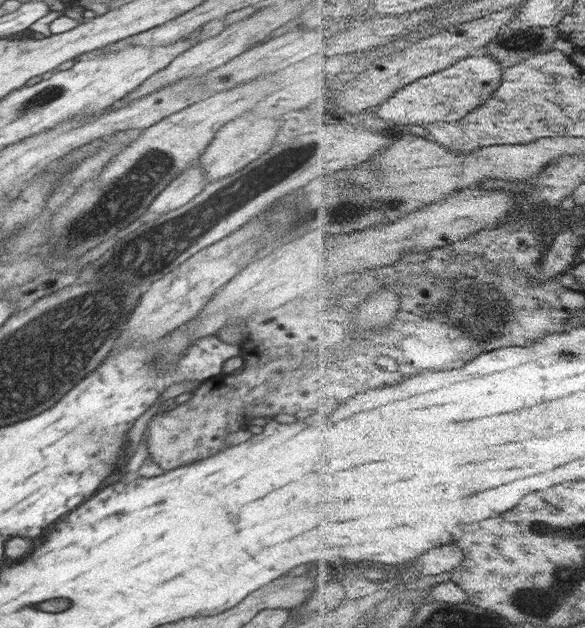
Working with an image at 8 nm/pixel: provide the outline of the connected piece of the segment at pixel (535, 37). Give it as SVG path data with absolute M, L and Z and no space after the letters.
M559 26L506 29L489 44L488 53L495 55L507 69L539 53L552 51L561 37Z

